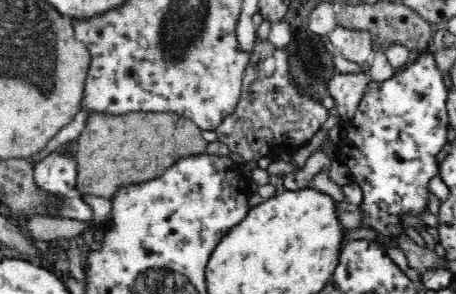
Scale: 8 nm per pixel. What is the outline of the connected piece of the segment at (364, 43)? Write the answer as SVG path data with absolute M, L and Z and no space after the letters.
M340 24L332 32L326 34L330 41L346 60L356 62L356 64L371 61L373 53L372 39L366 32L359 30L348 30Z

